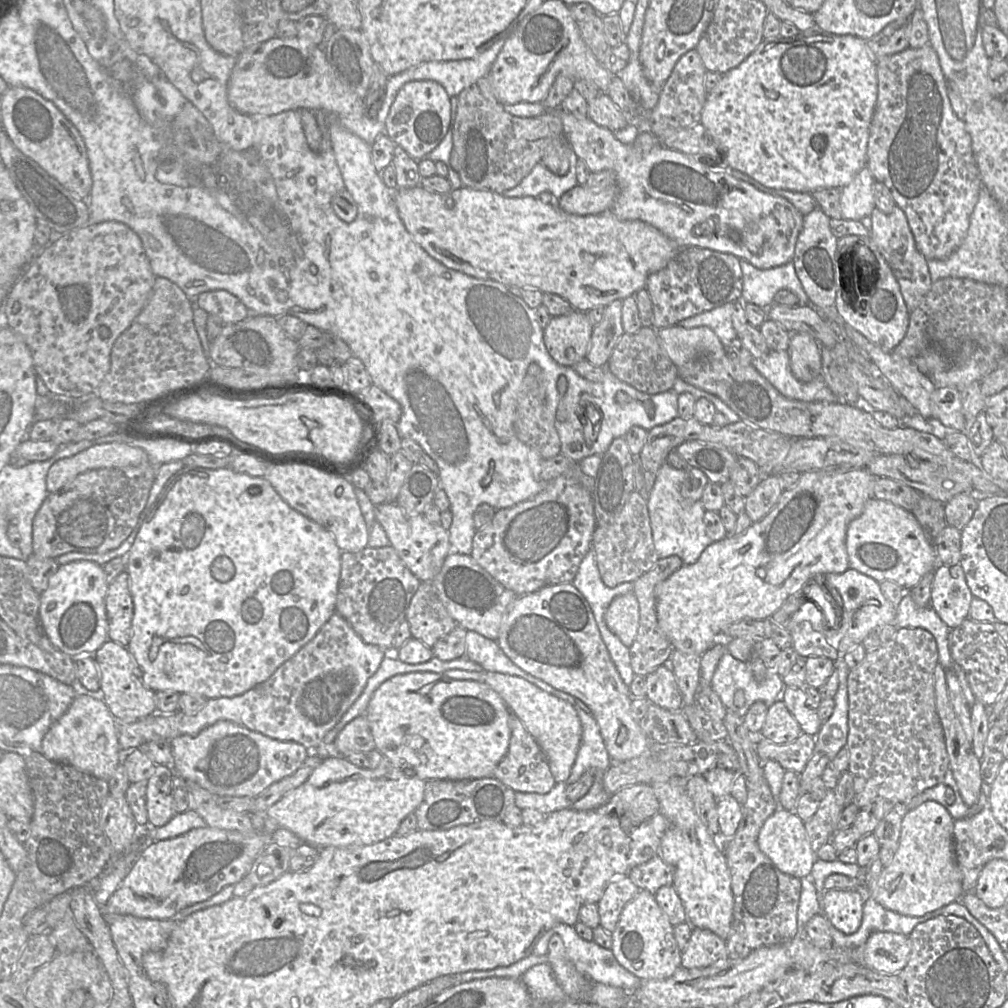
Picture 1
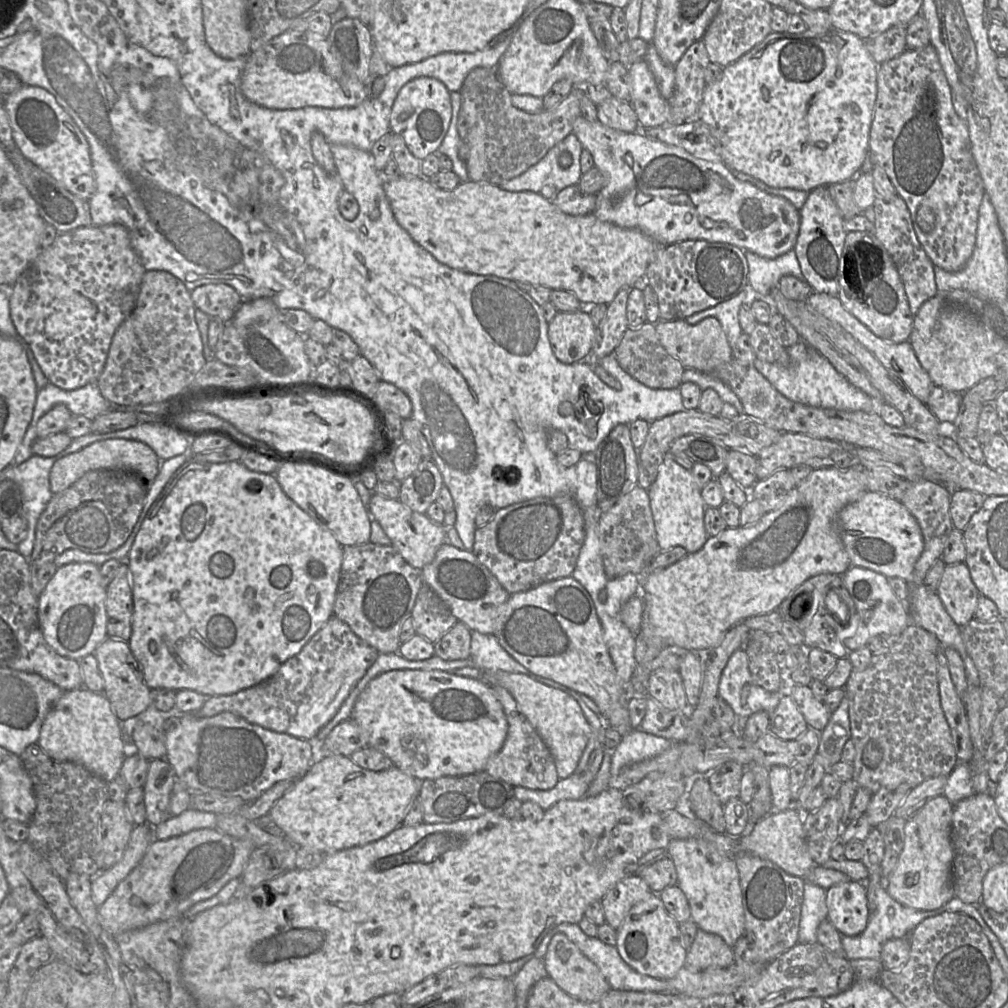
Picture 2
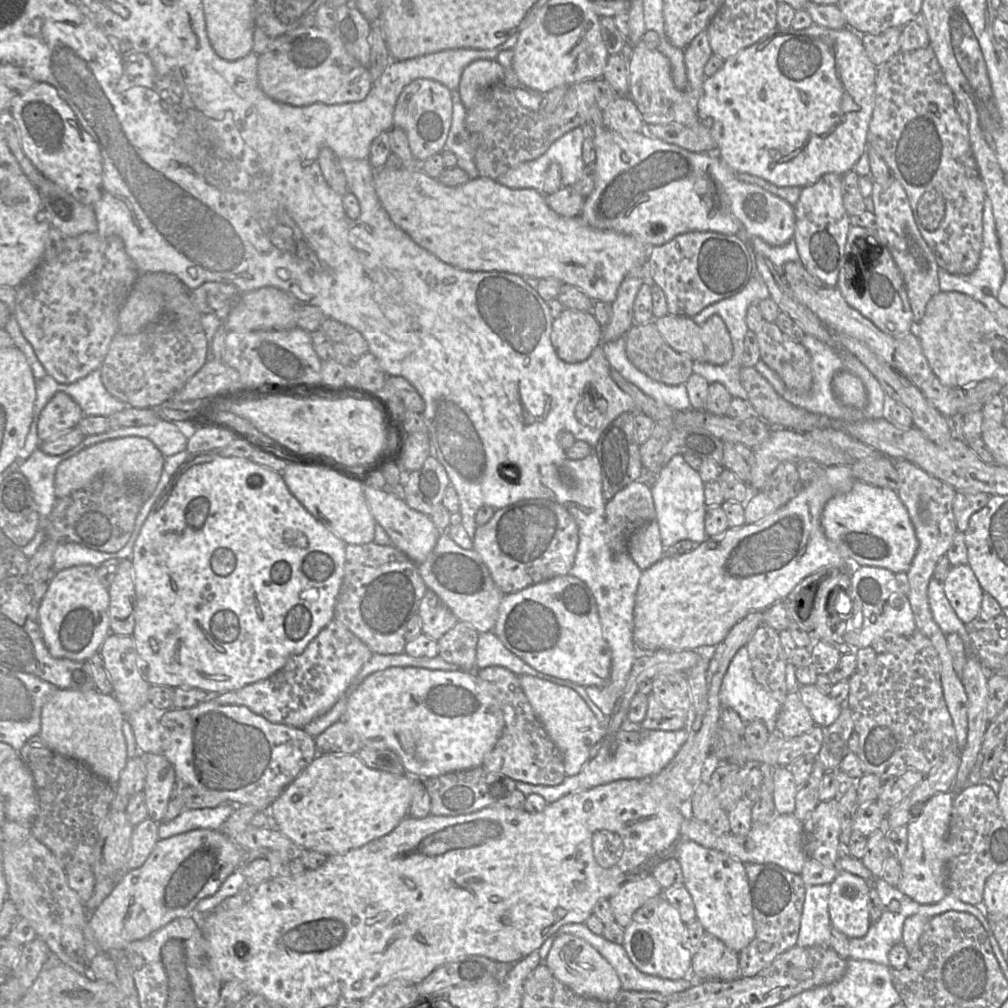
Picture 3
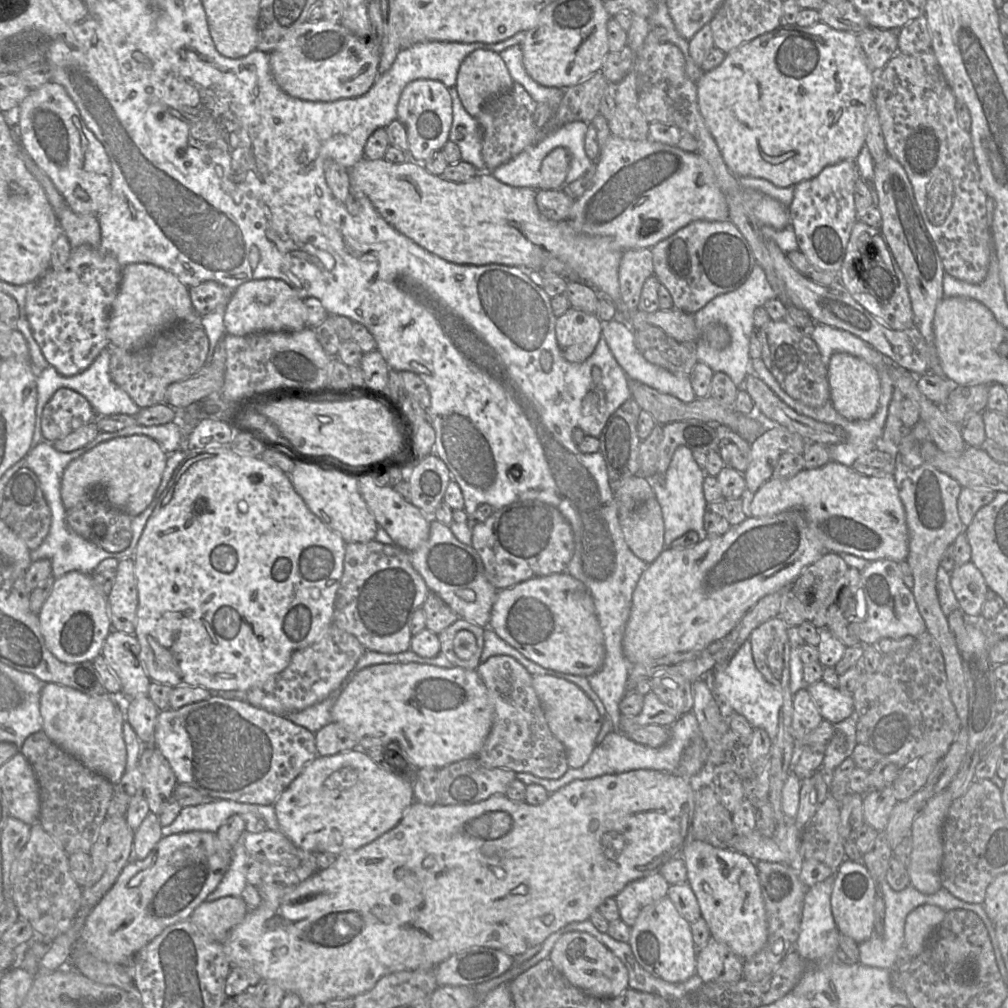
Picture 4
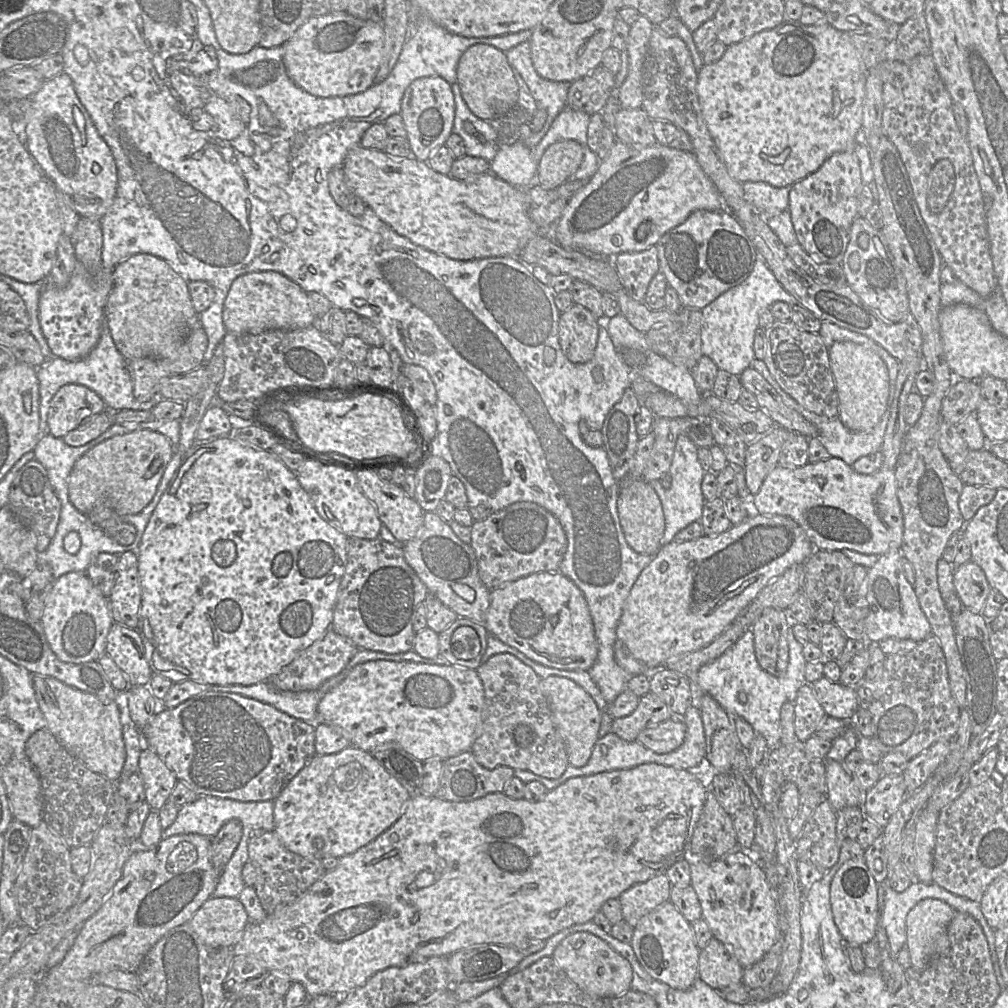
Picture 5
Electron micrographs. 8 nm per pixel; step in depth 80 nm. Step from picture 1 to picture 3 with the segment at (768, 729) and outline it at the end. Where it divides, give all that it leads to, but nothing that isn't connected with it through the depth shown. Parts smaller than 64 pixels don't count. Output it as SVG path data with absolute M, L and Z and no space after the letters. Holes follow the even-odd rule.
M788 692L777 716L777 733L786 738L792 738L806 733L814 725L814 720L799 693Z

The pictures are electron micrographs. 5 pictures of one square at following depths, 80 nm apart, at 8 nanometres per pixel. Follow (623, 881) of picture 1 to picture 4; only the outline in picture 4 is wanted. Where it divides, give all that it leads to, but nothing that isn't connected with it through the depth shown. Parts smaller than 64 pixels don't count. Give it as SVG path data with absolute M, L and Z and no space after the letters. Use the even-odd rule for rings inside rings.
M659 872L628 883L614 898L620 920L632 927L643 907L667 897L669 886Z

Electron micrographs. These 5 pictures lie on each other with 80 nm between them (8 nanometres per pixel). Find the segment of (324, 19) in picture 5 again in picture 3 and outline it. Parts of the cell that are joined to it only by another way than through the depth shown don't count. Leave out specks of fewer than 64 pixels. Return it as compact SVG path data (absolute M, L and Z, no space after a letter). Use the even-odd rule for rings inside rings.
M316 26L298 27L276 38L258 56L260 87L269 98L279 103L306 106L359 102L366 98L372 88L368 68L346 51L333 30Z

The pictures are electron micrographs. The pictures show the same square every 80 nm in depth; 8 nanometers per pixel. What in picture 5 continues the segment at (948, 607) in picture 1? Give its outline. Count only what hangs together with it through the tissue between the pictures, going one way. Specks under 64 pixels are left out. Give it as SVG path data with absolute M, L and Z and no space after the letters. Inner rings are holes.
M969 561L954 572L953 583L963 607L981 613L991 590L983 570Z

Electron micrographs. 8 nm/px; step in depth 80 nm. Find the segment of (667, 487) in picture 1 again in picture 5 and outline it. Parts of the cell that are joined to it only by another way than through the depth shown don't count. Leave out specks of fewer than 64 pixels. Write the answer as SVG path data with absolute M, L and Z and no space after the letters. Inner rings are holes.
M679 435L669 469L671 487L669 489L663 488L658 480L649 482L661 501L664 513L665 530L660 541L661 547L674 541L673 539L679 531L702 517L706 500L702 493L701 484L705 471L698 460L697 451L698 447L687 436Z

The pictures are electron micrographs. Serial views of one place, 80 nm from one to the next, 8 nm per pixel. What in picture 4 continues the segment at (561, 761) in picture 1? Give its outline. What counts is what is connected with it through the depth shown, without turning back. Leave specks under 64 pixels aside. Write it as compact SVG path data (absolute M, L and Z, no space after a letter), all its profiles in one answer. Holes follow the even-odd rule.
M532 675L532 684L550 731L566 749L569 768L581 768L595 748L595 740L601 729L603 718L593 702L575 683L550 675Z

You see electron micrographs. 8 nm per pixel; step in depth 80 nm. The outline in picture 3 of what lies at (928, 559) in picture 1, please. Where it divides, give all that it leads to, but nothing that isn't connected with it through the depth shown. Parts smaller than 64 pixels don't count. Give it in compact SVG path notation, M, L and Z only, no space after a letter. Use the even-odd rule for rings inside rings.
M859 480L851 491L826 503L821 525L827 539L846 560L855 560L861 566L886 568L894 574L908 572L919 545L908 510L898 492Z

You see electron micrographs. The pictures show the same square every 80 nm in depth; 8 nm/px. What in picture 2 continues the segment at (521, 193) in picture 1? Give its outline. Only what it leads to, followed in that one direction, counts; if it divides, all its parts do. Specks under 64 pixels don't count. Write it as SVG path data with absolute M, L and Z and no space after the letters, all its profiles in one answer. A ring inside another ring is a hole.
M571 133L552 147L538 163L521 175L501 183L499 187L511 192L540 193L546 184L554 185L558 192L568 186L578 185L582 176L580 168L582 150L581 143ZM563 152L568 152L572 156L572 164L568 168L562 168L558 164L558 157Z

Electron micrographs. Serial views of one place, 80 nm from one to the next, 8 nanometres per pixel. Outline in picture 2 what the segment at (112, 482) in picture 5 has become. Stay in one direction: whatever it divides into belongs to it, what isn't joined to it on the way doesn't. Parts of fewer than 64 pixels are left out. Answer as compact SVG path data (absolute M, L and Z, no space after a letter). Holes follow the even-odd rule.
M107 439L97 441L66 455L53 464L49 476L50 490L52 495L59 493L70 487L85 473L98 469L130 471L139 475L147 484L151 484L159 472L161 462L150 446L138 440Z

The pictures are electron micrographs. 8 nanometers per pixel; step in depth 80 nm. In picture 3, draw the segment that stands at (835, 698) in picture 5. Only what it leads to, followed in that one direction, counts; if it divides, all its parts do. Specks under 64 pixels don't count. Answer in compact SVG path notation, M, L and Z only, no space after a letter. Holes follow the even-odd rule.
M815 684L800 685L798 693L803 704L808 708L815 725L827 728L841 713L841 705L829 695L821 692Z

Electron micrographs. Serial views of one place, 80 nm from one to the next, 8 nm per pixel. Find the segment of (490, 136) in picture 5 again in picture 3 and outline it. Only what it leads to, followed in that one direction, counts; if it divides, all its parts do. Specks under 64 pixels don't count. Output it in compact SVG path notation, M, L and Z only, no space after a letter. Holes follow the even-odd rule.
M458 90L451 91L452 123L444 145L445 150L455 154L457 166L466 171L470 179L479 177L474 161L475 150L470 145L471 133L465 129L467 109L464 107Z

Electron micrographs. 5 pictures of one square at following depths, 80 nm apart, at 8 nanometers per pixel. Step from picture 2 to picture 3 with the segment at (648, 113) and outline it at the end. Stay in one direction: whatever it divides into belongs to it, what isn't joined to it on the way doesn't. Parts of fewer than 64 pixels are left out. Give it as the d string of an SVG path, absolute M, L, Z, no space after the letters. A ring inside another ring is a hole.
M641 41L633 47L627 62L628 97L633 101L646 125L679 124L692 126L700 122L697 102L692 95L679 91L672 80L671 65L667 57L657 49L648 49Z

